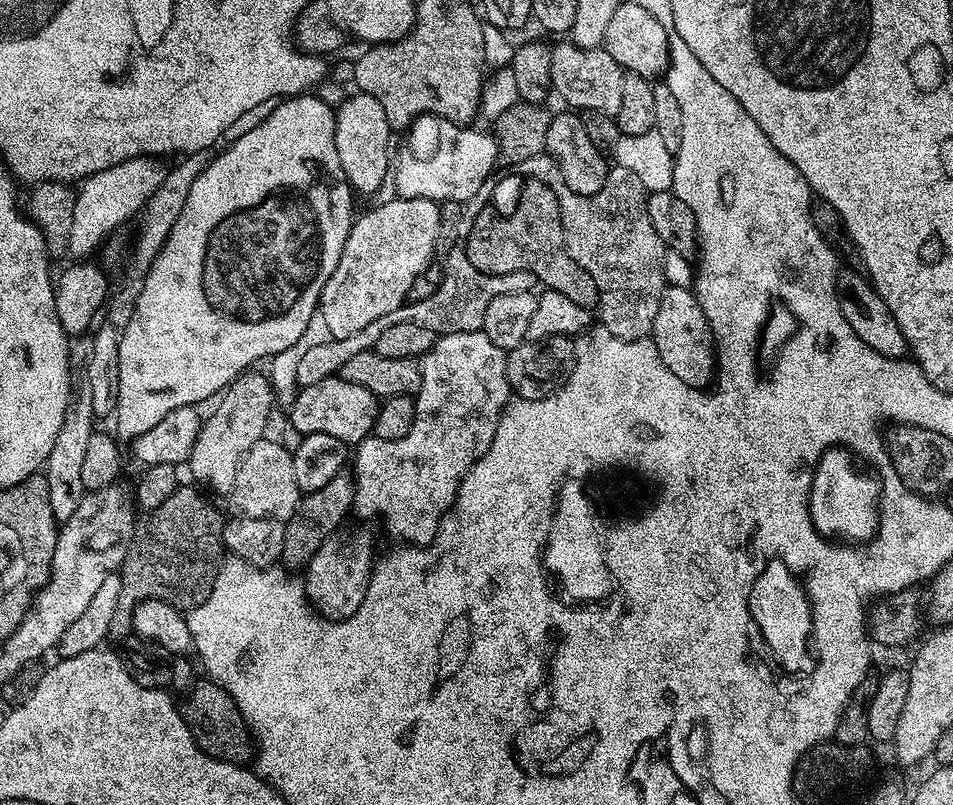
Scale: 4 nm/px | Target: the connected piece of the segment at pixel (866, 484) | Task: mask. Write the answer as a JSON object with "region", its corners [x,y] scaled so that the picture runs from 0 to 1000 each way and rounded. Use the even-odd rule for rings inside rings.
{"region":[[[870,557],[856,578],[848,615],[848,632],[857,661],[877,673],[910,673],[923,657],[922,595],[918,590],[910,591],[901,586],[897,575],[895,563],[889,557]]]}

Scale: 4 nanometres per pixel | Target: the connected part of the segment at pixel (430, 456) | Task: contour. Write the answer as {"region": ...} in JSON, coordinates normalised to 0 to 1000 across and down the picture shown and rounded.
{"region":[[[506,410],[503,412],[468,412],[459,416],[458,429],[448,437],[441,452],[443,480],[434,493],[437,498],[437,518],[434,519],[434,529],[430,534],[430,539],[426,539],[426,544],[418,544],[417,547],[402,547],[389,540],[373,553],[371,576],[374,571],[374,586],[371,585],[371,595],[374,599],[374,612],[369,624],[373,640],[378,640],[382,646],[390,646],[393,641],[400,641],[403,645],[404,653],[407,655],[408,663],[417,666],[420,673],[427,673],[432,678],[448,678],[452,676],[458,666],[458,661],[462,657],[462,647],[470,640],[472,632],[478,625],[478,616],[481,609],[486,602],[487,590],[497,579],[497,574],[502,574],[502,569],[506,569],[510,564],[510,559],[514,559],[514,549],[518,549],[518,534],[523,534],[523,524],[527,519],[529,506],[535,496],[533,466],[531,465],[532,448],[530,434],[518,430],[518,425],[514,425],[514,420]]]}

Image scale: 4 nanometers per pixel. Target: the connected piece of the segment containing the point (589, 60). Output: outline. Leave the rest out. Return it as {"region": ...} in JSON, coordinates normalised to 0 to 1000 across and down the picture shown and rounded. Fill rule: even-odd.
{"region":[[[599,52],[579,60],[579,107],[600,137],[645,142],[653,132],[656,88],[633,58],[607,60]]]}

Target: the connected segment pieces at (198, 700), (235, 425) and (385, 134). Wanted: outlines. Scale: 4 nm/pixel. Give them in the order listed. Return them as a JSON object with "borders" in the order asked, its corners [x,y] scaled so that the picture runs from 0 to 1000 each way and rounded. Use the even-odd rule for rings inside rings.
{"borders":[[[[221,843],[201,851],[197,870],[191,875],[191,888],[197,898],[199,912],[206,919],[206,925],[226,944],[236,944],[242,949],[259,950],[267,939],[267,916],[261,906],[252,878],[241,867],[241,862],[231,850]]],[[[273,460],[255,462],[239,478],[233,492],[235,498],[228,504],[227,513],[219,522],[217,518],[211,525],[208,544],[197,565],[195,581],[201,585],[204,594],[201,596],[217,607],[219,612],[242,612],[246,594],[250,594],[250,579],[254,569],[262,559],[262,554],[278,545],[277,530],[285,517],[288,483],[284,471],[278,463],[276,467],[269,461]]],[[[377,112],[370,116],[358,127],[357,134],[355,129],[352,135],[350,176],[355,181],[355,201],[359,201],[361,222],[375,240],[393,241],[409,219],[407,178],[413,169],[413,160],[405,152],[405,137],[401,137],[401,127],[397,127],[397,122]]]]}

